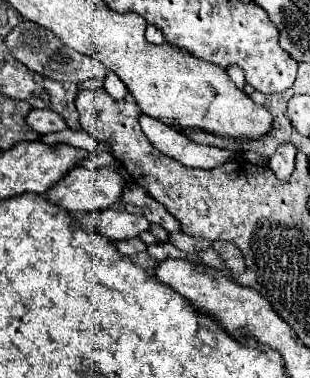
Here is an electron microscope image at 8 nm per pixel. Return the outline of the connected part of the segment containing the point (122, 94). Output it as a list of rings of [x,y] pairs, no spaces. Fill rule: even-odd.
[[[109,73],[107,79],[105,79],[105,91],[113,97],[113,99],[125,99],[127,97],[127,85],[123,85],[123,81],[115,75],[115,73]]]

